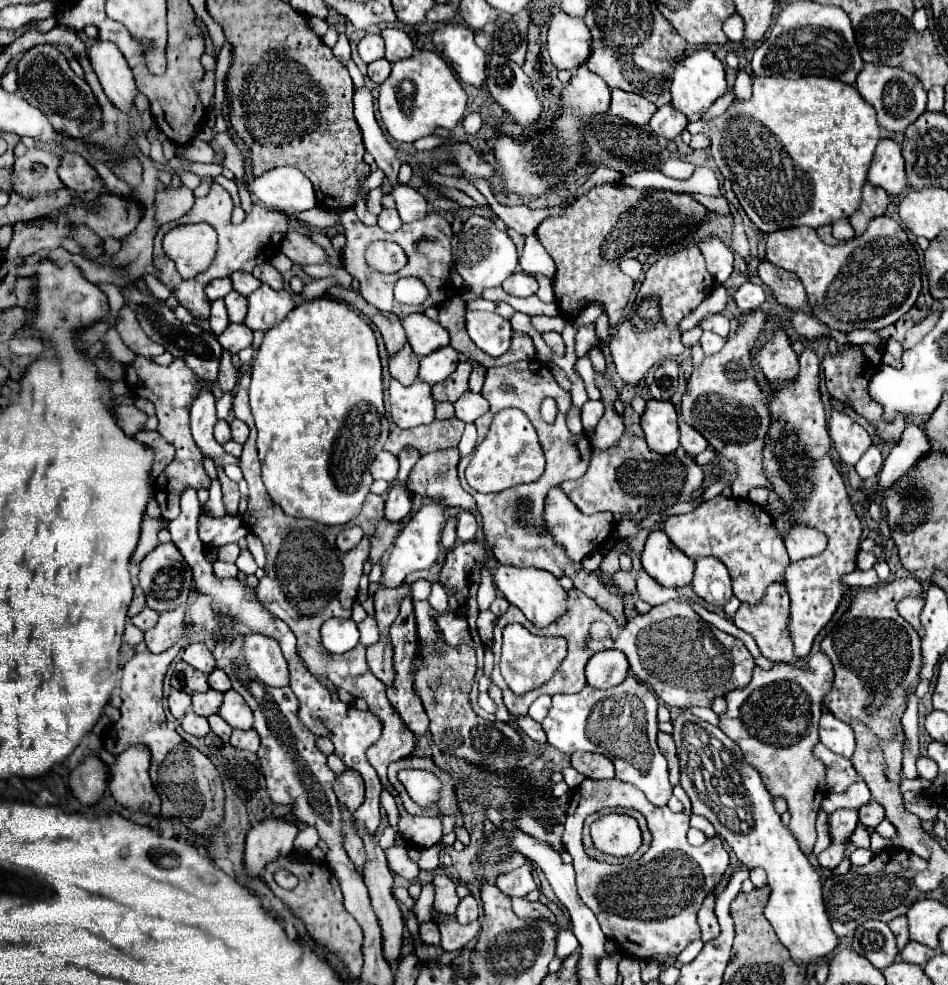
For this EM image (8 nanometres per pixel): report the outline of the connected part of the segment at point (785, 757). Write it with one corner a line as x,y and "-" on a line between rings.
822,650
810,652
808,654
808,670
798,670
796,666
790,664
774,664
772,670
762,670
762,668
754,668
754,676
750,680
750,684
746,688
738,688
728,692
726,704
728,704
728,712
724,716
720,716
720,728
742,748
744,758
760,770
764,784
768,788
768,792
776,798
782,796
788,802
788,812
790,812
790,830
796,836
796,840
800,842
802,852
808,856
812,854
814,842
816,842
816,814
820,810
820,802
824,800
824,796
828,794
828,786
826,786
826,768
824,762
818,760
812,752
812,748
818,744
818,722
820,716
824,714
824,696
830,692
832,688
832,662
828,660
828,656

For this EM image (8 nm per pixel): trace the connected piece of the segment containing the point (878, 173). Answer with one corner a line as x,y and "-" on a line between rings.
882,138
878,142
870,170
868,170
868,182
884,188
892,196
902,194
906,190
908,182
904,172
904,156
896,140

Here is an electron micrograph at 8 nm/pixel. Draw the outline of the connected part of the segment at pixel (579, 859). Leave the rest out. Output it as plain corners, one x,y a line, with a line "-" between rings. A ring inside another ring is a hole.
586,778
572,790
566,816
562,842
574,858
578,894
596,914
606,938
616,940
622,954
638,956
642,960
650,960
656,954
678,956
692,940
700,938
696,914
704,898
714,892
730,866
730,856
718,836
708,838
698,848
690,846
686,840
688,816
684,812
672,812
668,806
654,806
638,788
616,778
-
616,806
632,806
646,816
648,830
652,832
652,846
640,860
620,866
604,862
604,874
596,874
596,860
586,856
582,846
582,822
588,814

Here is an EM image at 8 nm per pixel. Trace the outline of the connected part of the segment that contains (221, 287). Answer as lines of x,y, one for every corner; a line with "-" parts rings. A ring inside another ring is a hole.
218,278
218,280
212,280
208,286
206,286
206,296
208,300
218,300
218,298
224,298
228,292
232,290
232,282
230,278

